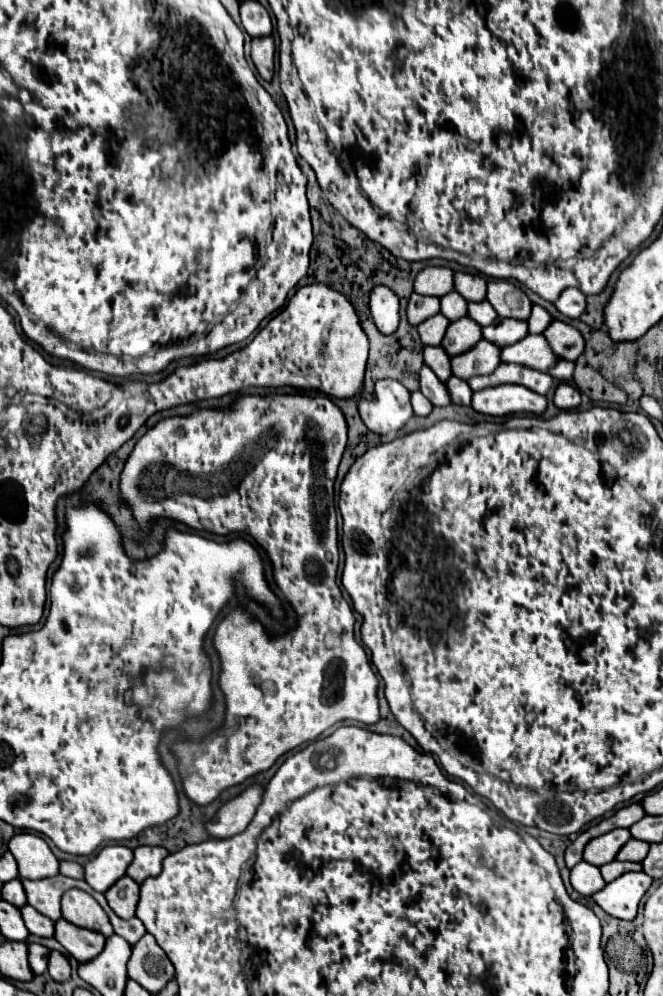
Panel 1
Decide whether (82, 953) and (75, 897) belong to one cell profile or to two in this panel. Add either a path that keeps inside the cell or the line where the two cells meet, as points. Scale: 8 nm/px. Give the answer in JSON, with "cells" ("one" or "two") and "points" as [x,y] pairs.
{"cells":"two","points":[[62,918],[69,921],[69,923],[73,923],[73,925],[77,925],[77,927],[98,931],[107,938]]}

